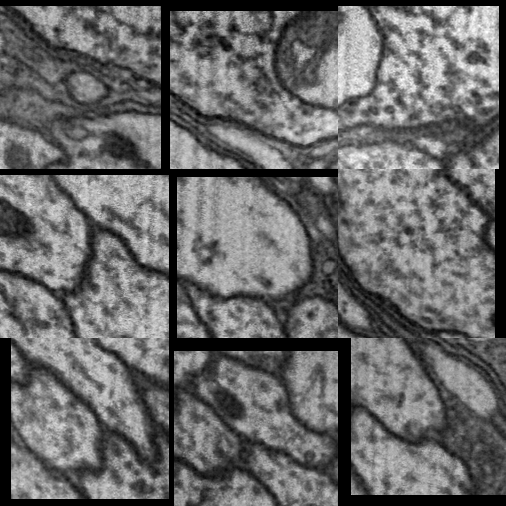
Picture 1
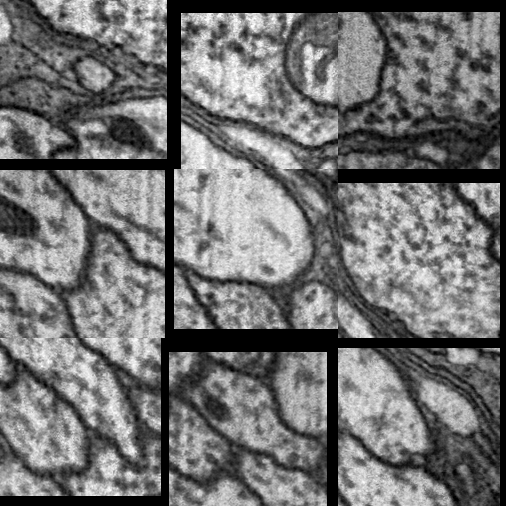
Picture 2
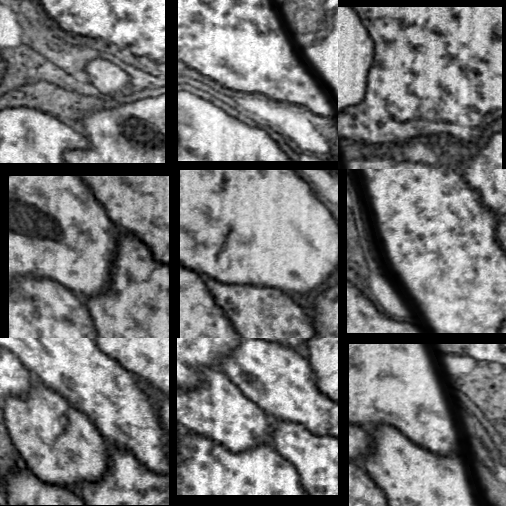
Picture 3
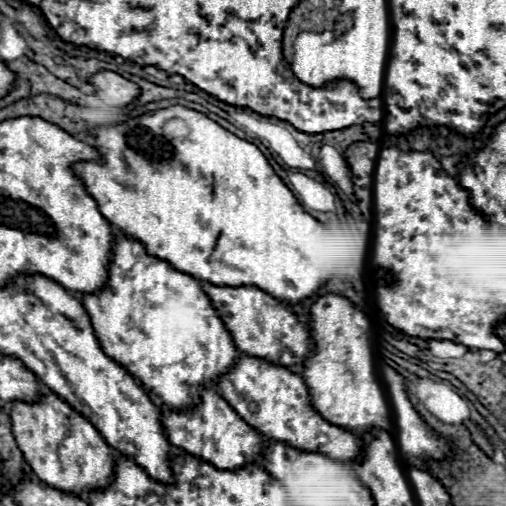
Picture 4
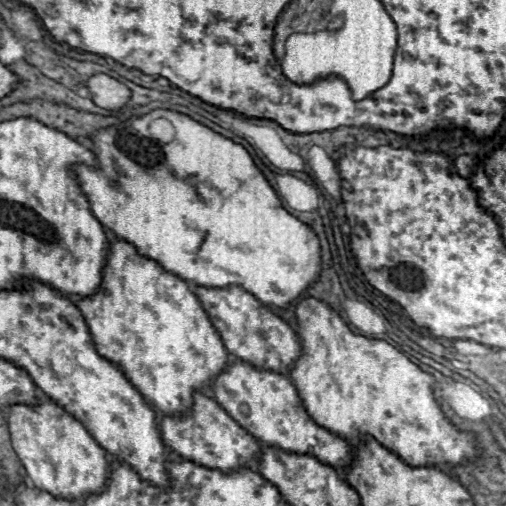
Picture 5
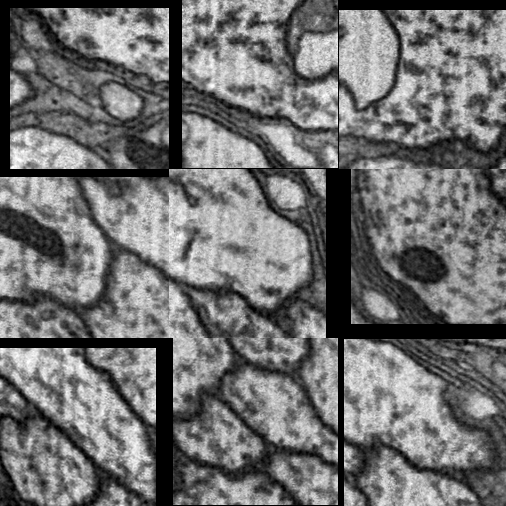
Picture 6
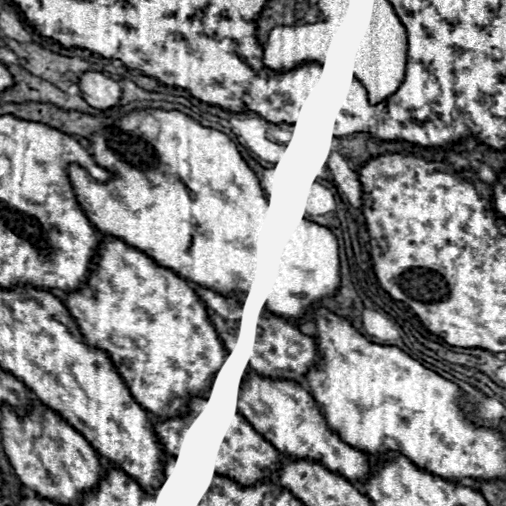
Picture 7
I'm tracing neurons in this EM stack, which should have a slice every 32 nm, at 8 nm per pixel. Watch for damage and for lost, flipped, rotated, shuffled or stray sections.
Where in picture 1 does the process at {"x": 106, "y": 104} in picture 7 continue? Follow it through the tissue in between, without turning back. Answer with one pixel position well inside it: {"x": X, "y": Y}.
{"x": 84, "y": 88}

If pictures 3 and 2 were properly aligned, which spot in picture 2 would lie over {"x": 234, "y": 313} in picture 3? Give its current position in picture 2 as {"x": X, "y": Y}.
{"x": 217, "y": 308}

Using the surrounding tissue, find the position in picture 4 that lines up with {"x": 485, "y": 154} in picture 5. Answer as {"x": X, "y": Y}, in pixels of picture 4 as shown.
{"x": 474, "y": 155}

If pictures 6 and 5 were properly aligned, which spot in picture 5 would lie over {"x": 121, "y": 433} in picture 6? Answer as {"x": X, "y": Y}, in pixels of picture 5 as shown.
{"x": 135, "y": 422}

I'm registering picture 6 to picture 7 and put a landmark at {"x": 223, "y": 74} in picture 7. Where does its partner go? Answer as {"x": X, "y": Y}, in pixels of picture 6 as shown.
{"x": 254, "y": 80}

